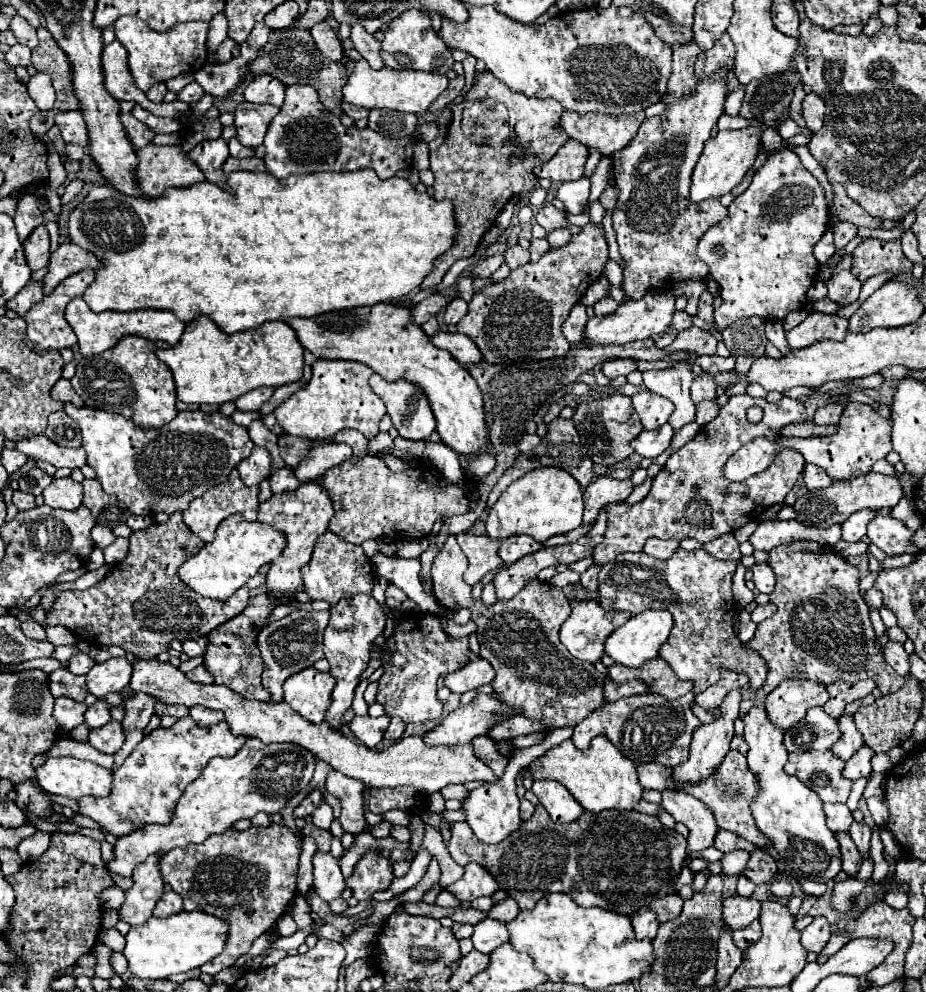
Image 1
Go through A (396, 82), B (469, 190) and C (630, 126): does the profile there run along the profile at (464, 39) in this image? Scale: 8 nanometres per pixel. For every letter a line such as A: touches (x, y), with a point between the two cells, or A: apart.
A: apart
B: touches (522, 92)
C: touches (602, 113)

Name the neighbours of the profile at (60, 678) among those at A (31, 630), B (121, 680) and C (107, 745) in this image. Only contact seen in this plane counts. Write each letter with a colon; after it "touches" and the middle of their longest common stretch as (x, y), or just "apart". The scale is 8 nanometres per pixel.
A: apart
B: touches (85, 684)
C: apart

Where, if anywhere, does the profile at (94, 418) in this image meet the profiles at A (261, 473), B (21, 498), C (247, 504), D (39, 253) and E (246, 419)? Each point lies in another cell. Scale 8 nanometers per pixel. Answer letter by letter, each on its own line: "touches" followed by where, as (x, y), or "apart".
A: touches (245, 457)
B: apart
C: touches (204, 493)
D: apart
E: touches (237, 423)

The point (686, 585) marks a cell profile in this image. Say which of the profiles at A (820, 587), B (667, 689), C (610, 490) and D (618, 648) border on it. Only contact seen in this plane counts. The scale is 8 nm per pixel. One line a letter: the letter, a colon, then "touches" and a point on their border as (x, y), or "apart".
A: touches (762, 657)
B: touches (675, 673)
C: apart
D: touches (671, 627)

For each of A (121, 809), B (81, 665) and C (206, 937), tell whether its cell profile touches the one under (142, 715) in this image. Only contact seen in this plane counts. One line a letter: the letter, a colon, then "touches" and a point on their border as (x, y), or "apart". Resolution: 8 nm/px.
A: touches (126, 756)
B: apart
C: apart

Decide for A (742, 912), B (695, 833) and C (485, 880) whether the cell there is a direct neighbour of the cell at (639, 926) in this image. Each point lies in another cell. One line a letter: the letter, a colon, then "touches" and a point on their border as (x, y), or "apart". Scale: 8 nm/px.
A: apart
B: apart
C: apart

